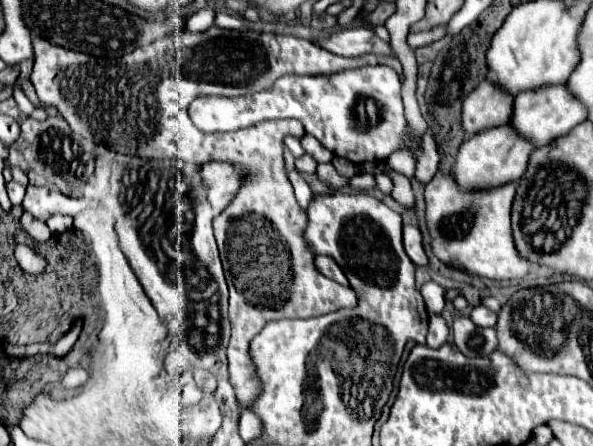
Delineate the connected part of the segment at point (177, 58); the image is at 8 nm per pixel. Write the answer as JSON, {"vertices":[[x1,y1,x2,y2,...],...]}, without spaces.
{"vertices":[[211,27,203,33,181,31,173,37,173,47,139,47,119,59,103,59,87,53,71,51,61,45,53,45,43,37,33,39,35,65,31,73,31,83,43,105,55,107,71,125,71,129,83,137,103,137,103,145,127,155,137,155,145,159,183,159,195,165,205,165,207,161,229,161,253,171,233,203,213,219,215,239,219,245,225,279,229,285,229,321,231,321,231,341,227,347,229,375,237,391,243,409,249,409,261,393,261,381,257,381,257,371,253,369,253,359,249,357,251,339,269,323,277,319,309,319,319,317,343,307,355,307,357,295,351,287,343,287,333,279,321,275,313,263,315,255,309,253,305,245,305,221,307,213,299,207,293,195,293,187,285,173,283,163,283,139,287,135,303,137,305,127,297,119,277,119,263,121,247,129,233,133,201,133,189,119,189,103,199,95,249,95,253,91,263,91,273,81,283,75,329,75,343,69,355,69,365,65,363,57,337,57,315,43,291,35,273,35,257,31,229,31]]}

